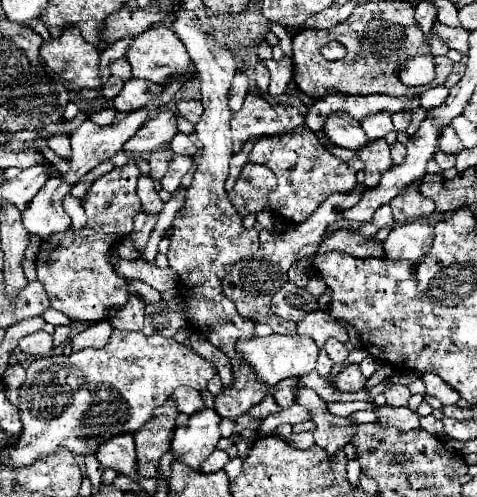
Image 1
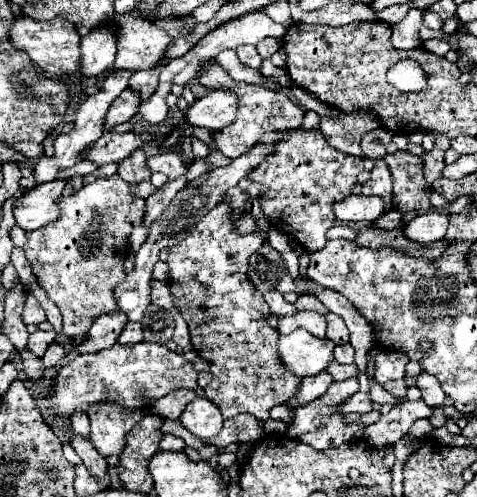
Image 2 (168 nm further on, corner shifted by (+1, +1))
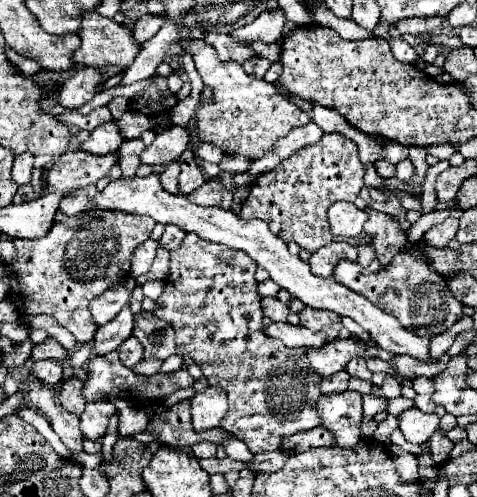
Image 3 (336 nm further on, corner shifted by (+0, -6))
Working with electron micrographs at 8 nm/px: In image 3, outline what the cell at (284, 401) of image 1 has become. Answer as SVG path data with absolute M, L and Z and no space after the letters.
M338 372L336 376L328 376L322 380L322 394L332 394L332 392L344 392L348 390L348 380L350 374L348 372Z

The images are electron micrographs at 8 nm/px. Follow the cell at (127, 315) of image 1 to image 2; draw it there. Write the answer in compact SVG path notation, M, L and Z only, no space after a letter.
M129 321L119 337L119 343L137 343L137 341L143 341L143 327L141 327L141 323Z

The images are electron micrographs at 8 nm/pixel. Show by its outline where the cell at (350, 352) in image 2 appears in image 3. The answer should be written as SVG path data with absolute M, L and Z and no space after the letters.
M352 358L346 366L346 372L354 378L360 378L360 380L370 380L370 376L372 376L370 370L366 368L366 360L362 360L362 358Z

